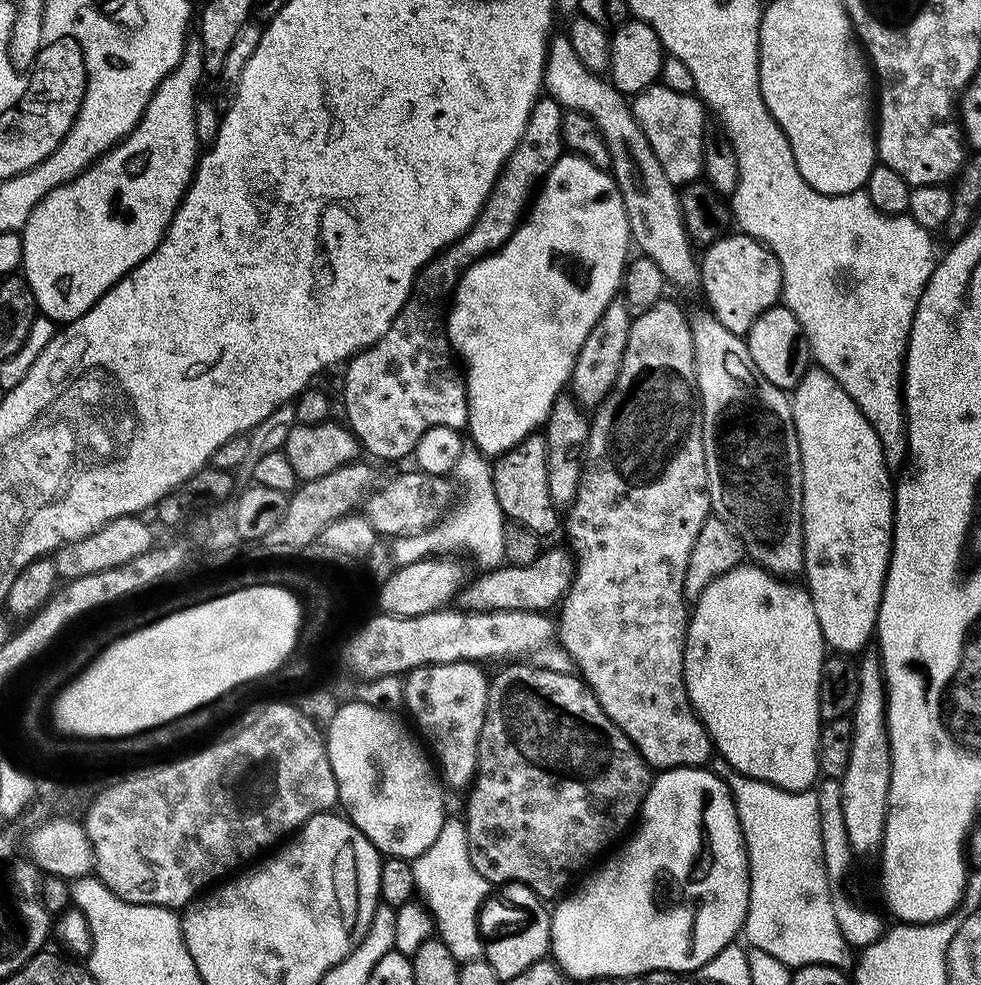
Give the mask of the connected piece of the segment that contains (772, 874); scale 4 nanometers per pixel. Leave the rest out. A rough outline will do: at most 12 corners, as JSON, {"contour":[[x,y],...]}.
{"contour":[[727,775],[747,943],[847,969],[816,792]]}

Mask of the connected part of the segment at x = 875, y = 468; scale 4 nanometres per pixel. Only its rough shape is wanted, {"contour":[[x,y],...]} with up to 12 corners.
{"contour":[[824,368],[790,399],[803,575],[825,645],[860,654],[892,556],[894,480]]}

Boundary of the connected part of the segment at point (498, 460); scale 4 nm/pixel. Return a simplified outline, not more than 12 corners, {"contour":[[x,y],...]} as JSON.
{"contour":[[546,438],[492,464],[505,517],[541,538],[561,527],[546,483]]}

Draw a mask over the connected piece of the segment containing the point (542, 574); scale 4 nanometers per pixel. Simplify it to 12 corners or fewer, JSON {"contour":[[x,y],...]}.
{"contour":[[567,547],[489,567],[456,593],[466,612],[555,609],[572,585]]}

